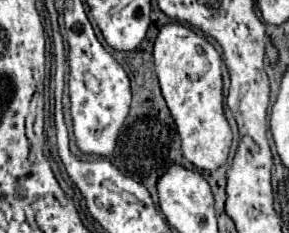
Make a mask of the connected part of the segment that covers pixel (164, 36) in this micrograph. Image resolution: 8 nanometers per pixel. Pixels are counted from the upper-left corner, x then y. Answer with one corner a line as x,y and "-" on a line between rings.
167,23
159,29
153,55
163,97
181,137
183,157
197,169
213,171
221,167
231,149
231,129
223,115
221,55
203,35
181,23

